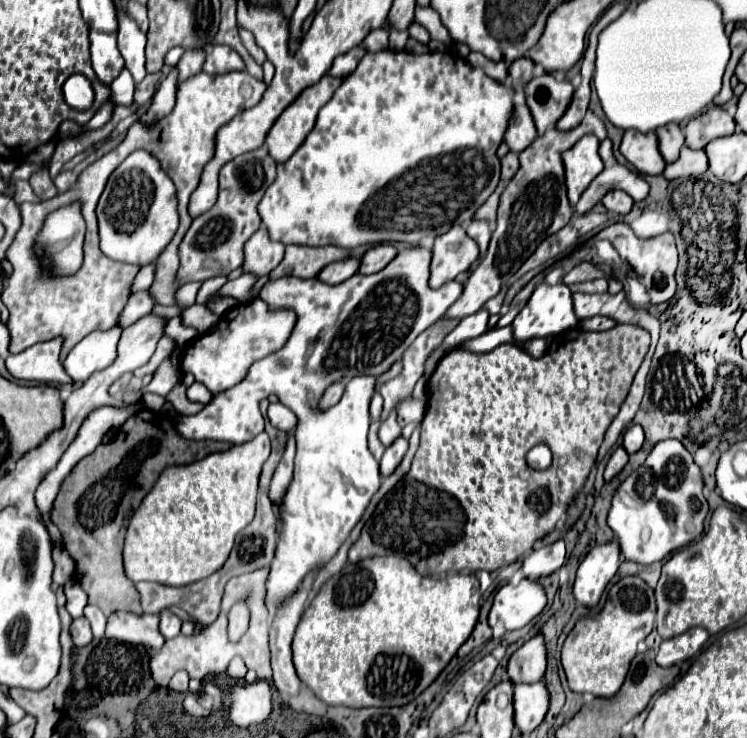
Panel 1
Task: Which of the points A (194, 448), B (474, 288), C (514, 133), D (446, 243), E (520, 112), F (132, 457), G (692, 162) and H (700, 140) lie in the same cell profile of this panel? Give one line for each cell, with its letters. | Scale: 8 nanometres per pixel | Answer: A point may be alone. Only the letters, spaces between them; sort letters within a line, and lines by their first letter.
A F
B
C E
D
G
H

